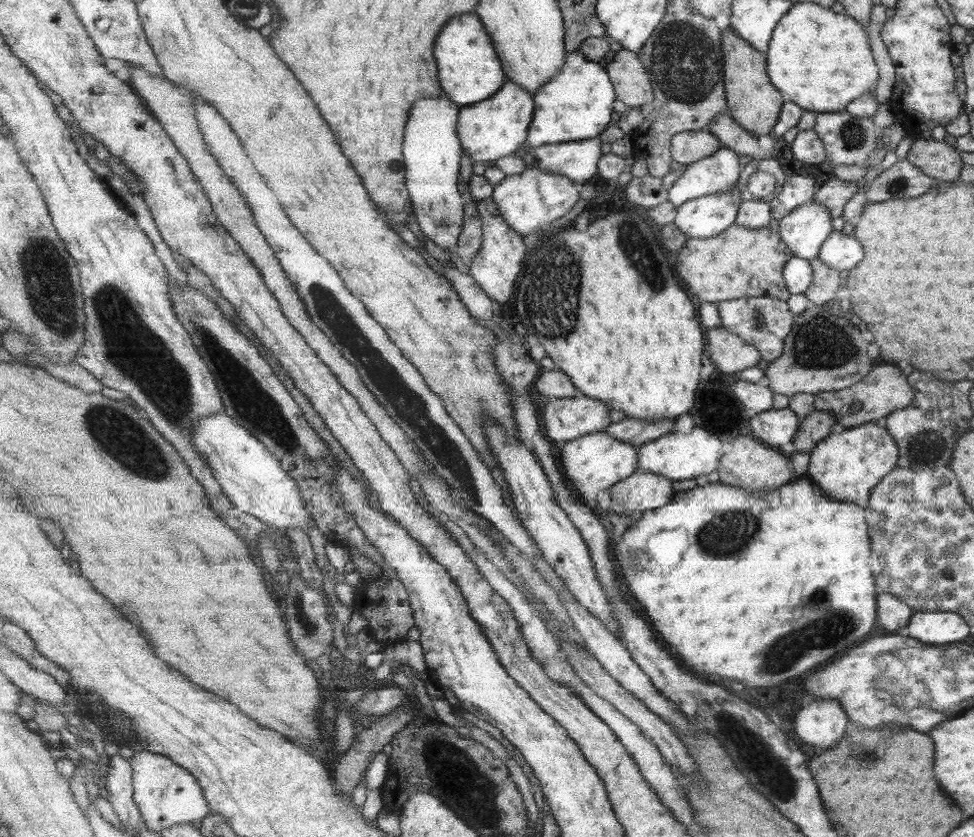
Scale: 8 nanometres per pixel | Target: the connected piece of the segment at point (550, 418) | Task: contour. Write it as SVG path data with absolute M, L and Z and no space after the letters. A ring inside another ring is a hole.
M578 391L573 398L550 399L543 410L546 437L550 439L556 449L563 449L569 441L607 429L611 424L610 410L611 407L607 407L604 402L591 398L581 391Z

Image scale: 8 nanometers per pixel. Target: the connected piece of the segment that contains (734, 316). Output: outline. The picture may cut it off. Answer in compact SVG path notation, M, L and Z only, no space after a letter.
M767 295L760 297L738 298L718 303L722 318L722 328L739 335L745 342L757 348L763 355L763 361L768 364L782 354L783 344L787 334L794 324L794 314L791 314L789 304Z

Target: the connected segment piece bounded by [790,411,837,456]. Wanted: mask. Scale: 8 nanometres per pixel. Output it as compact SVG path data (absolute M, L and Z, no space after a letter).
M829 411L811 412L804 420L798 422L798 430L791 440L793 450L790 456L797 452L809 453L819 441L837 430L836 422L835 415Z

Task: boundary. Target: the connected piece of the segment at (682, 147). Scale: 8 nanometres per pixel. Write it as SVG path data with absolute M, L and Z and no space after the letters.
M708 130L685 131L672 138L672 157L681 165L688 166L721 148L720 140Z

